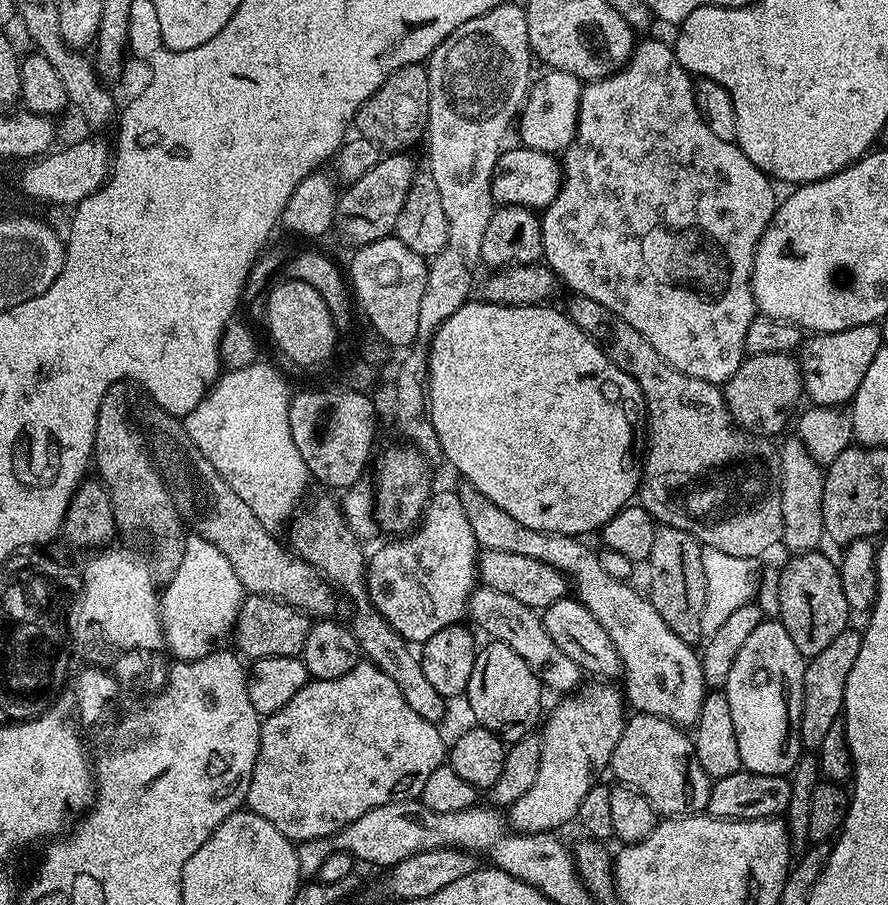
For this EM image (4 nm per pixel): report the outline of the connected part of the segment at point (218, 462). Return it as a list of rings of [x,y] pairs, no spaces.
[[[257,362],[242,370],[225,371],[220,379],[208,389],[208,393],[204,395],[202,402],[198,402],[198,406],[194,406],[194,410],[190,410],[190,414],[183,417],[182,423],[188,432],[188,437],[194,442],[194,446],[198,450],[202,450],[206,462],[210,462],[210,466],[214,466],[214,470],[218,470],[218,474],[223,476],[226,483],[232,487],[234,494],[238,494],[238,498],[242,498],[242,502],[246,502],[246,506],[250,506],[250,510],[254,510],[254,518],[258,518],[258,522],[262,522],[262,526],[266,526],[269,530],[277,530],[276,528],[282,527],[284,523],[285,527],[297,515],[298,509],[305,503],[304,495],[308,492],[310,477],[306,462],[302,462],[302,454],[298,454],[298,446],[294,446],[294,438],[290,434],[290,391],[288,392],[288,384],[280,377],[280,372],[274,365]]]

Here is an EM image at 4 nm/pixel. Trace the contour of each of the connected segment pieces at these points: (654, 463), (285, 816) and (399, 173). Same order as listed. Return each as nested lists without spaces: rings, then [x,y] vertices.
[[[575,294],[567,297],[568,305],[566,311],[568,317],[575,322],[582,331],[589,336],[590,339],[596,341],[601,346],[606,346],[606,351],[611,356],[617,366],[626,374],[630,374],[638,382],[638,386],[644,395],[644,410],[646,413],[646,428],[648,424],[648,457],[642,460],[642,475],[640,478],[640,487],[638,489],[639,503],[652,516],[652,519],[659,522],[666,528],[677,528],[686,534],[690,534],[695,540],[699,540],[701,545],[713,548],[714,550],[723,550],[726,554],[734,554],[734,558],[760,558],[763,552],[771,550],[775,544],[781,543],[784,527],[782,526],[782,494],[780,493],[780,453],[775,447],[771,448],[767,439],[761,438],[759,435],[746,432],[743,428],[737,426],[728,409],[728,403],[724,401],[724,393],[717,385],[710,382],[702,382],[702,378],[690,378],[686,374],[682,374],[678,370],[669,368],[668,363],[658,354],[658,350],[654,350],[654,346],[650,346],[650,342],[646,342],[642,338],[642,334],[638,334],[638,330],[634,330],[634,326],[630,326],[624,320],[618,320],[613,317],[610,310],[606,310],[606,306],[602,306],[602,302],[594,302],[594,298],[586,298],[585,296],[577,296]]]
[[[367,662],[356,664],[354,670],[350,670],[350,674],[342,674],[342,678],[309,679],[308,684],[302,686],[302,690],[298,690],[298,694],[294,694],[294,698],[290,698],[290,702],[286,702],[286,706],[282,706],[282,710],[263,717],[260,725],[260,749],[254,766],[254,774],[250,778],[247,807],[254,814],[266,818],[266,822],[270,822],[270,826],[274,826],[274,830],[281,832],[290,841],[303,842],[320,840],[323,836],[333,837],[350,822],[362,818],[362,814],[366,814],[366,810],[374,810],[374,806],[386,806],[390,802],[419,797],[422,786],[426,786],[426,778],[430,778],[430,774],[434,774],[434,770],[438,770],[446,760],[446,740],[444,744],[443,738],[440,737],[440,730],[437,725],[426,722],[426,718],[420,717],[408,705],[406,698],[402,698],[402,693],[398,691],[398,686],[394,686],[391,678],[382,674],[382,670],[378,670],[378,666],[373,664]]]
[[[408,152],[381,155],[376,165],[366,170],[366,174],[362,174],[362,178],[347,185],[339,193],[334,228],[337,233],[340,231],[352,246],[378,242],[395,233],[402,206],[410,194],[412,179],[418,175],[418,168],[410,157]]]

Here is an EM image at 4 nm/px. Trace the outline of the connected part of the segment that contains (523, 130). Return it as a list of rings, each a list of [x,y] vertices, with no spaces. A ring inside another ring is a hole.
[[[548,70],[545,73],[540,81],[537,79],[529,87],[528,97],[524,99],[524,107],[521,108],[518,117],[519,143],[525,148],[537,148],[543,152],[560,154],[576,137],[576,115],[580,109],[582,82],[574,74],[555,70]]]

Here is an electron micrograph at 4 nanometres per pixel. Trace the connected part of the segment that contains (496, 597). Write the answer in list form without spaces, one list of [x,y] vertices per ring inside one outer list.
[[[479,585],[473,589],[468,599],[467,617],[478,630],[479,628],[488,638],[502,642],[517,651],[532,669],[537,671],[541,683],[549,690],[556,690],[559,694],[570,694],[574,692],[582,682],[582,669],[579,668],[572,658],[558,649],[554,640],[547,634],[543,619],[539,613],[522,602],[517,602],[510,594],[505,594],[492,587]]]

